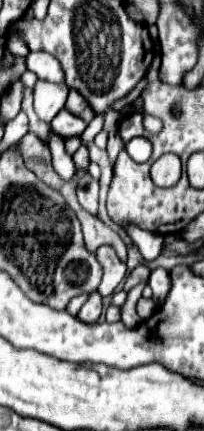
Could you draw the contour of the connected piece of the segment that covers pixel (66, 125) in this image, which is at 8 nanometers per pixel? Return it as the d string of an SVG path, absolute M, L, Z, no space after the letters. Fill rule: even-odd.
M62 109L50 123L52 131L58 133L60 137L68 139L72 135L82 135L82 131L86 129L86 123L80 121L80 117L74 117L72 113L68 113L66 109Z

